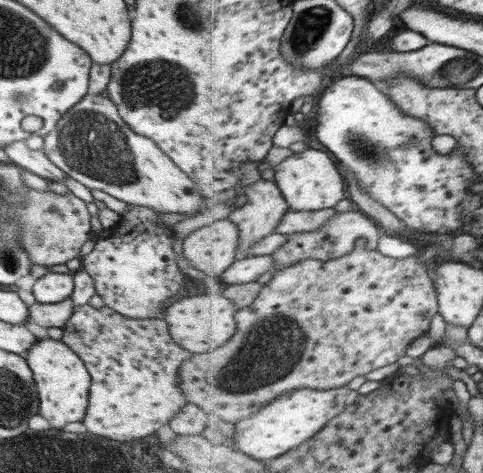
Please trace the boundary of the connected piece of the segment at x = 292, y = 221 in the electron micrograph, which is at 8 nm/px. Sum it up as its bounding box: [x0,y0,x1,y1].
[278,208,339,234]

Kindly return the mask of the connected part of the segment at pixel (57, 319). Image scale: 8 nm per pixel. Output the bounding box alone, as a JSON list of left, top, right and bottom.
[26,297,74,328]

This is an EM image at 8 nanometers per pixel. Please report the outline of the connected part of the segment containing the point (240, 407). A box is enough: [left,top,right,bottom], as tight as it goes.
[178,247,439,425]

